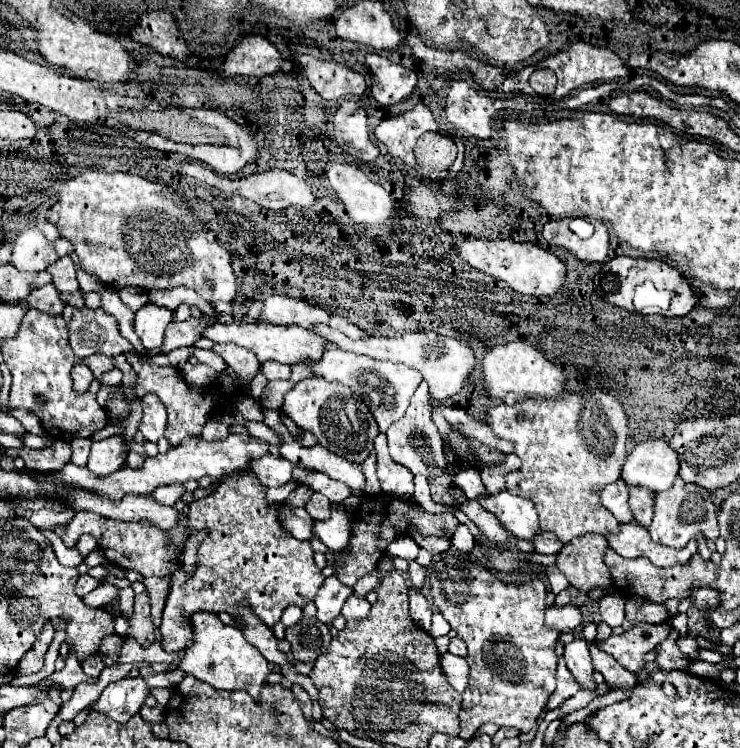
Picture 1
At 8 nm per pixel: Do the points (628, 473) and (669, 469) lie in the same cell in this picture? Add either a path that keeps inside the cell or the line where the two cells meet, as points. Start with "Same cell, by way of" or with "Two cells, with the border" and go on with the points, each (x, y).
Same cell, by way of (649, 477)

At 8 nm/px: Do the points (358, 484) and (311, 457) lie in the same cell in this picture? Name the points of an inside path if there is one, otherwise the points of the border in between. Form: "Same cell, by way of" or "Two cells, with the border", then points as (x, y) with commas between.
Same cell, by way of (335, 466)

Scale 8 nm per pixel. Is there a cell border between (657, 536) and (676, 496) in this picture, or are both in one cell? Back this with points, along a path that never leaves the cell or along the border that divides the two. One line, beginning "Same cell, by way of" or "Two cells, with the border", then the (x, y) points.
Same cell, by way of (655, 535), (668, 524)

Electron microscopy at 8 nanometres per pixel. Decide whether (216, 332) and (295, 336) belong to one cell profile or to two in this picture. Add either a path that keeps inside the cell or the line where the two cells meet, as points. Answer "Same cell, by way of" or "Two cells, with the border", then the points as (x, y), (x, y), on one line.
Same cell, by way of (272, 341)

